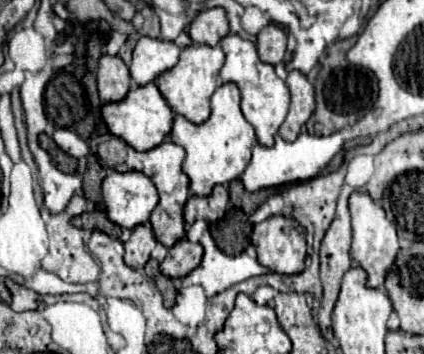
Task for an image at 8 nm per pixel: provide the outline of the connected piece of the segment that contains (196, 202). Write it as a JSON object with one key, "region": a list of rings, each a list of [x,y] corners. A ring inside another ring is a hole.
{"region":[[[217,185],[215,187],[215,193],[211,193],[209,197],[195,197],[191,195],[185,203],[185,209],[183,209],[183,215],[185,215],[185,221],[187,223],[193,223],[197,219],[205,219],[205,221],[217,221],[221,219],[223,211],[225,209],[219,209],[219,205],[227,205],[229,197],[227,197],[227,189]]]}

